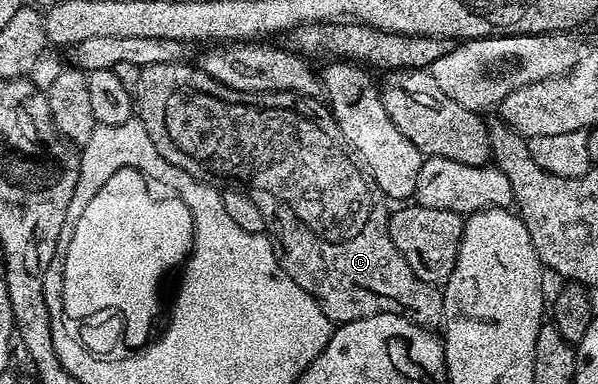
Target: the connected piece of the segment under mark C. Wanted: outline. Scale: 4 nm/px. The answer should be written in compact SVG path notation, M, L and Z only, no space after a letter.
M171 62L170 64L150 64L142 69L142 84L138 84L138 92L134 96L134 106L146 132L150 132L150 140L154 140L154 148L158 148L158 152L162 152L162 156L166 156L166 160L170 160L170 164L182 168L182 172L190 172L190 176L194 176L198 180L213 184L228 182L224 184L231 184L248 194L250 200L254 200L254 204L258 204L258 212L262 212L267 233L274 239L274 249L280 260L280 267L286 272L286 276L290 276L290 280L294 280L294 284L298 284L298 288L310 292L310 296L316 298L316 303L323 308L326 316L334 324L362 320L366 316L375 314L403 314L419 326L439 327L444 317L443 293L433 283L418 280L418 276L414 276L410 264L406 264L406 260L402 260L402 252L398 252L398 248L394 248L394 240L390 240L390 228L388 227L390 199L387 194L382 192L382 188L376 186L374 176L365 168L364 161L357 156L353 146L344 140L332 111L328 109L327 105L323 101L295 94L275 92L243 94L234 88L226 88L226 84L218 84L218 80L206 76L204 71L195 65L192 65L193 67L188 65L184 62Z

